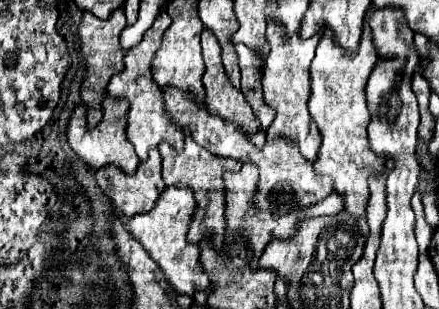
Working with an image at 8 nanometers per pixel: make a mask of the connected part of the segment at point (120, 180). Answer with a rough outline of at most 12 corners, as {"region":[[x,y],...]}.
{"region":[[152,148],[134,174],[110,164],[96,182],[126,218],[152,210],[166,188]]}

